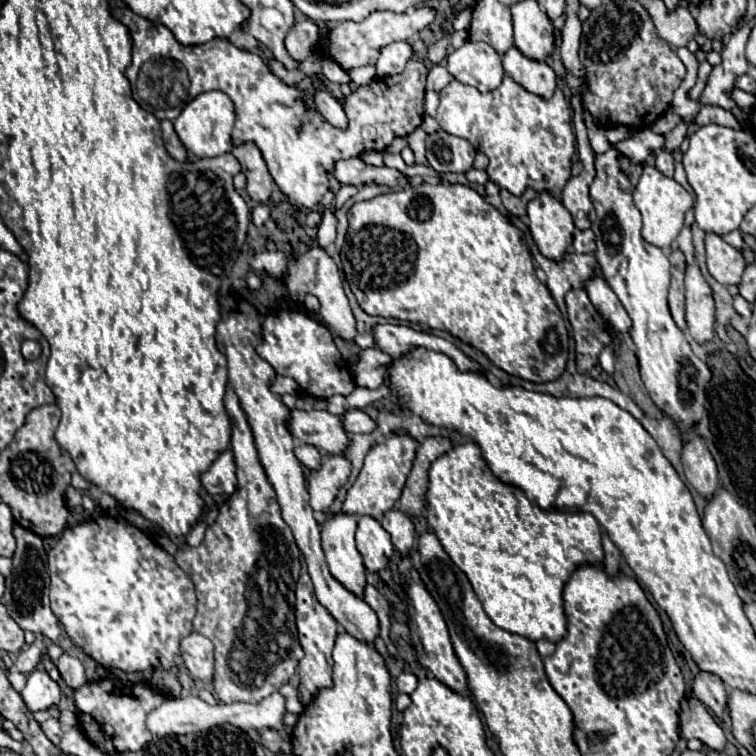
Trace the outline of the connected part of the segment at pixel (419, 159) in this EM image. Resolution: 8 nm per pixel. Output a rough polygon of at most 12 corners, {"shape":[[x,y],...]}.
{"shape":[[415,128],[411,138],[411,150],[415,164],[425,164],[425,138],[421,128]]}

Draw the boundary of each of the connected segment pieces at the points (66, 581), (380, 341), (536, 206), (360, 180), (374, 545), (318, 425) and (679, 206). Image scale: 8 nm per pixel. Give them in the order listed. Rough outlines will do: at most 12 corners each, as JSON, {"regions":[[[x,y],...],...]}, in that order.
{"regions":[[[101,516],[49,550],[51,610],[97,664],[181,668],[197,596]],[[375,324],[375,346],[393,358],[413,346],[447,352],[461,370],[481,372],[455,344],[401,324]],[[559,198],[527,204],[529,230],[543,256],[561,260],[573,218]],[[361,158],[337,162],[341,184],[401,188],[407,176],[395,168],[369,166]],[[371,516],[359,518],[355,544],[369,572],[385,568],[391,536]],[[291,410],[289,430],[341,456],[349,436],[327,410]],[[645,164],[633,202],[643,240],[667,248],[693,196]]]}

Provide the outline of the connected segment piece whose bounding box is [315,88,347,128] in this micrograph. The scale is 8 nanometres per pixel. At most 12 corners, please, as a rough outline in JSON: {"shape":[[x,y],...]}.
{"shape":[[319,88],[317,110],[337,128],[347,126],[347,116],[335,96]]}

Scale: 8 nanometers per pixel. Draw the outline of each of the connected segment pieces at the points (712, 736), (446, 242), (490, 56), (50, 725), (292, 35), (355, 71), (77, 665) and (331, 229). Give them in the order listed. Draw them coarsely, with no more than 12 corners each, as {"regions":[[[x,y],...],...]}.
{"regions":[[[691,694],[681,702],[681,736],[723,752],[727,738]],[[473,188],[349,210],[371,316],[451,332],[523,380],[569,334],[515,228]],[[483,42],[447,56],[447,70],[479,92],[495,90],[505,70]],[[57,718],[41,724],[45,736],[59,744],[63,730]],[[313,20],[293,24],[285,48],[295,60],[305,60],[319,44]],[[373,66],[345,70],[355,86],[369,84],[375,78]],[[63,654],[57,660],[63,682],[71,690],[87,682],[83,664]],[[323,210],[317,243],[327,248],[335,240],[335,216]]]}

